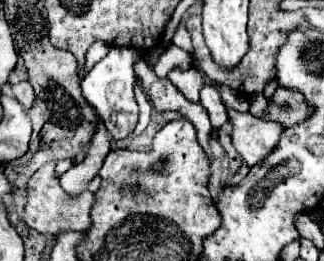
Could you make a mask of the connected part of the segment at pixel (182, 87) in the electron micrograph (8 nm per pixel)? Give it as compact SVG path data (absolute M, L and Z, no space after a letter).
M171 70L167 78L177 86L177 90L189 100L189 102L199 102L199 92L203 88L203 78L199 76L197 70Z

